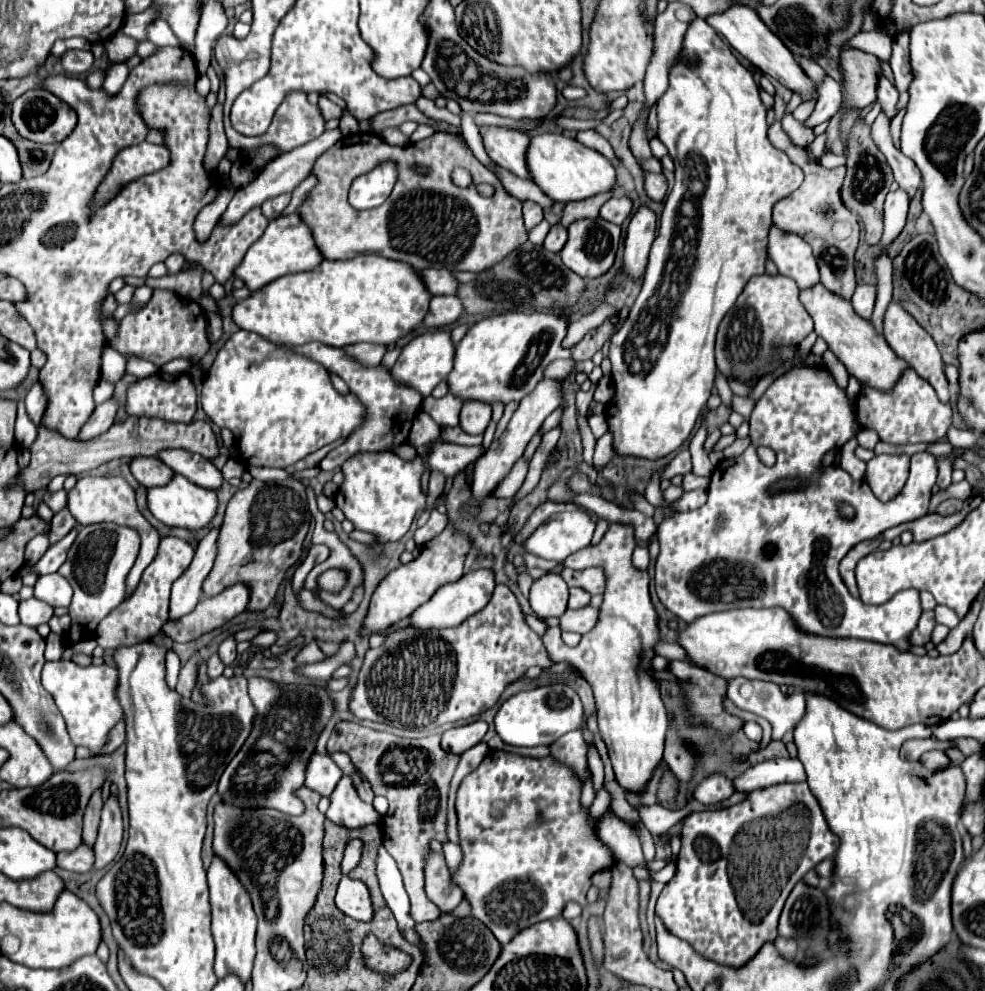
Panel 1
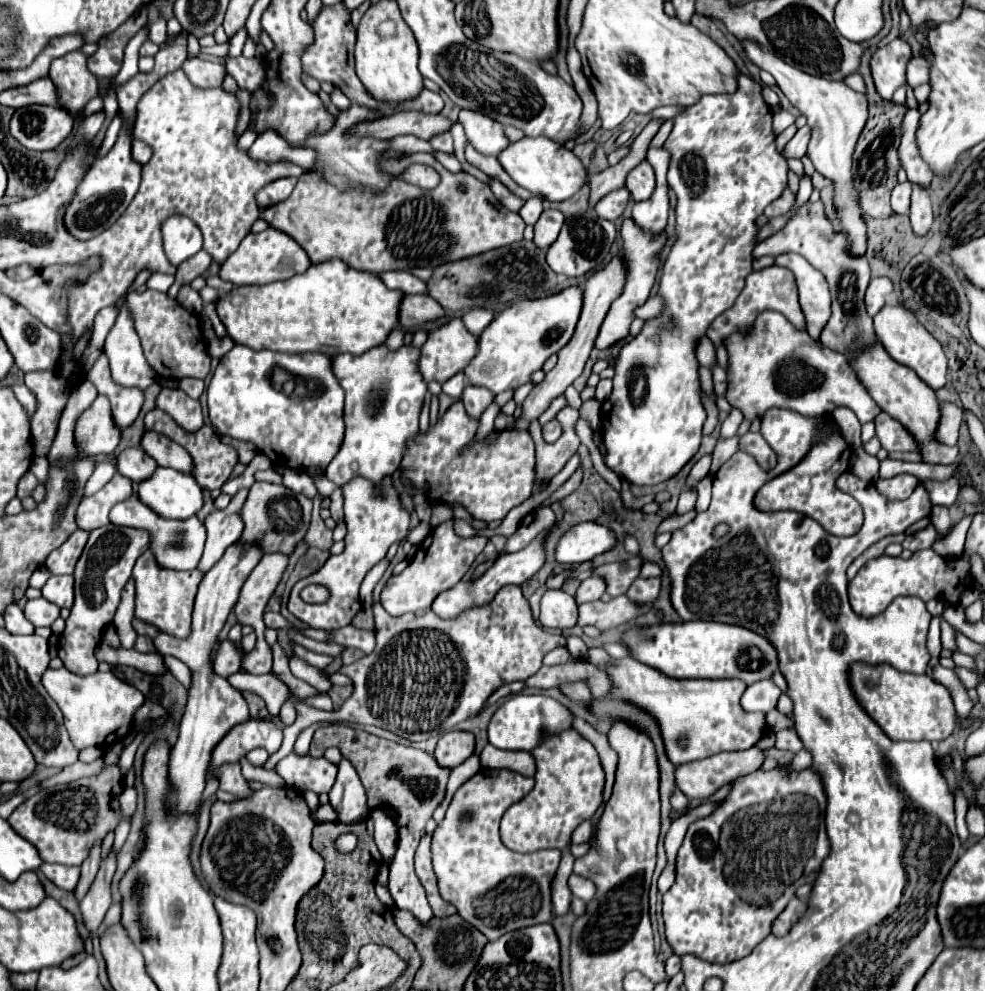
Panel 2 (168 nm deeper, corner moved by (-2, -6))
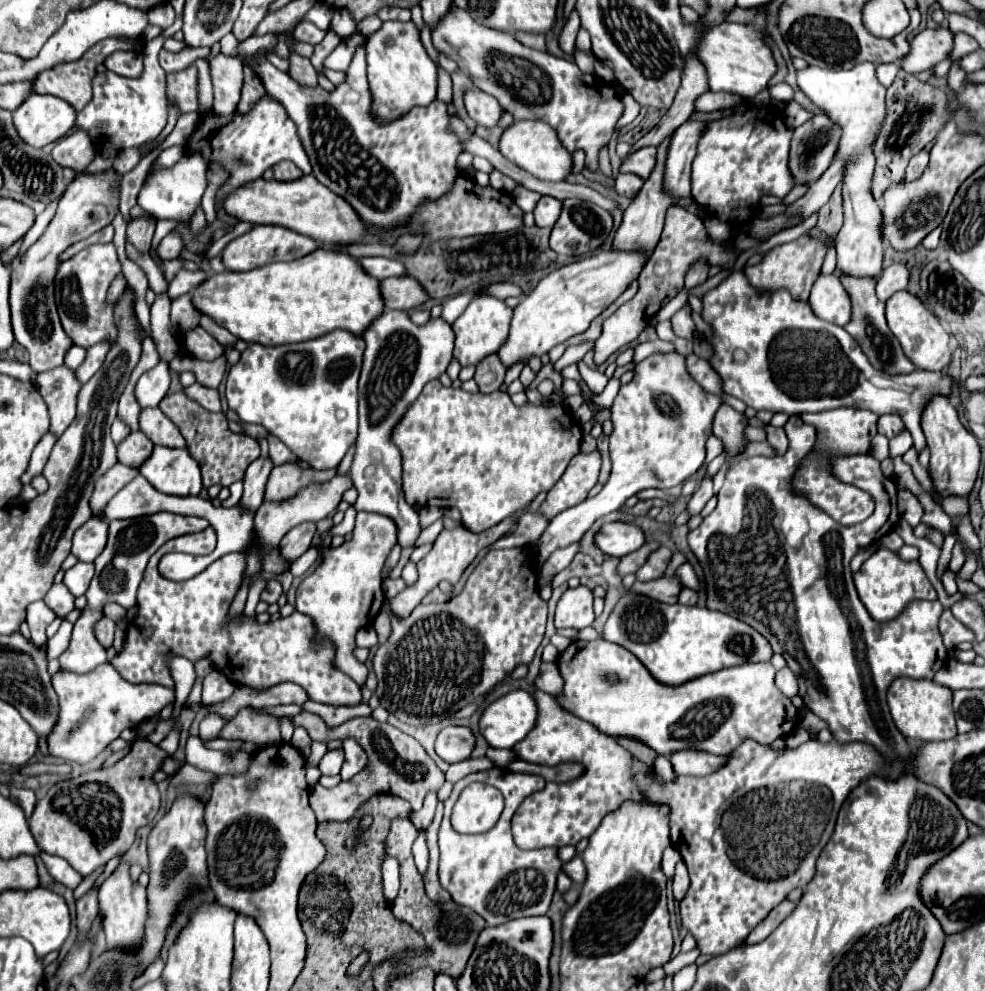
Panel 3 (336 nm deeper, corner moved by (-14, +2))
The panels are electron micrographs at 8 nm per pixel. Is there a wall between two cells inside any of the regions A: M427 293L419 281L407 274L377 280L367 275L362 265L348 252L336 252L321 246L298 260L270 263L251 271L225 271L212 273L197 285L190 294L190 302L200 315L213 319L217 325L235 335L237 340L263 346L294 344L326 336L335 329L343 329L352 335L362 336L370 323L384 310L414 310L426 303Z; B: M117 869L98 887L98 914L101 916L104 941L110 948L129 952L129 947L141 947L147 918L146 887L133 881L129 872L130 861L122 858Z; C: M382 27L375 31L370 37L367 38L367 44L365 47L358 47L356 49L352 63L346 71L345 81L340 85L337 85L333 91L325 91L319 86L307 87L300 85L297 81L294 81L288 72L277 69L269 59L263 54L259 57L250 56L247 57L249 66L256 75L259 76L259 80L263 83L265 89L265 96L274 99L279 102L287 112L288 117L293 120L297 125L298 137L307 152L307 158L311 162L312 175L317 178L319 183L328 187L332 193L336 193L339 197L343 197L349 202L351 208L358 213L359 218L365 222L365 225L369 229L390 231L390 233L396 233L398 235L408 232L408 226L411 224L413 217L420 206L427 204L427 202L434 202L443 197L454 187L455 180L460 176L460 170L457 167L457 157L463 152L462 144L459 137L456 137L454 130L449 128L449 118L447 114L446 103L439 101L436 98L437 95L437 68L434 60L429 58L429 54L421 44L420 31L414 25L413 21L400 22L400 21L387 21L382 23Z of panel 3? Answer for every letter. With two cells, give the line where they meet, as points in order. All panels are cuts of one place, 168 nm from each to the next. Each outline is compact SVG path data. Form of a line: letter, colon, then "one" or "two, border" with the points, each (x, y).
A: two, border (380, 280), (378, 291), (381, 295), (384, 309)
B: one
C: two, border (365, 47), (370, 113), (378, 124), (388, 123), (414, 106), (429, 104), (435, 97)

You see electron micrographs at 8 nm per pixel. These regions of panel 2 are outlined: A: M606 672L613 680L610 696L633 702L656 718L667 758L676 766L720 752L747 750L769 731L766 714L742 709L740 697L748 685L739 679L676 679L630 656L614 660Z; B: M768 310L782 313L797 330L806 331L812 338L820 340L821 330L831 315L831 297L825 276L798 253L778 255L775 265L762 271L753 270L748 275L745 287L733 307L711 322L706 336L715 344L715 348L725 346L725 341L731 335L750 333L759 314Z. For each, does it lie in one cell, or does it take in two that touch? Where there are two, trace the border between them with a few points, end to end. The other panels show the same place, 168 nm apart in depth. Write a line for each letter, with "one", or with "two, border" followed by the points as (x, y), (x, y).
A: one
B: two, border (775, 265), (787, 268), (794, 277), (797, 300), (805, 320), (806, 330)

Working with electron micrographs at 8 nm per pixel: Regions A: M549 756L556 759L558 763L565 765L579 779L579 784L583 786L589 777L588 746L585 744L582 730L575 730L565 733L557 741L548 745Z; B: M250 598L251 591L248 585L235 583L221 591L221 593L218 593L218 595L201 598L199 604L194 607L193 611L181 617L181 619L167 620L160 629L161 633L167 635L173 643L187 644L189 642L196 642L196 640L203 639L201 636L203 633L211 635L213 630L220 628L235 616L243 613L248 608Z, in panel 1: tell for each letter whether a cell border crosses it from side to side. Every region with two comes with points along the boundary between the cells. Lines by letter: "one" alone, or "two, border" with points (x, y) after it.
A: one
B: one

